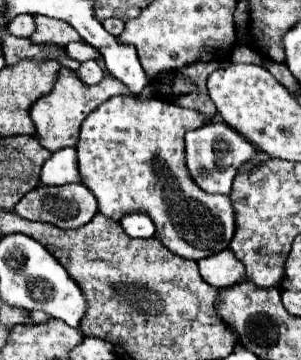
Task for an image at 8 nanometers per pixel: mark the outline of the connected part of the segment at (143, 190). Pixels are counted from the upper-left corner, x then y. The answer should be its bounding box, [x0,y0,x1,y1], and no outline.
[78,97,236,259]

